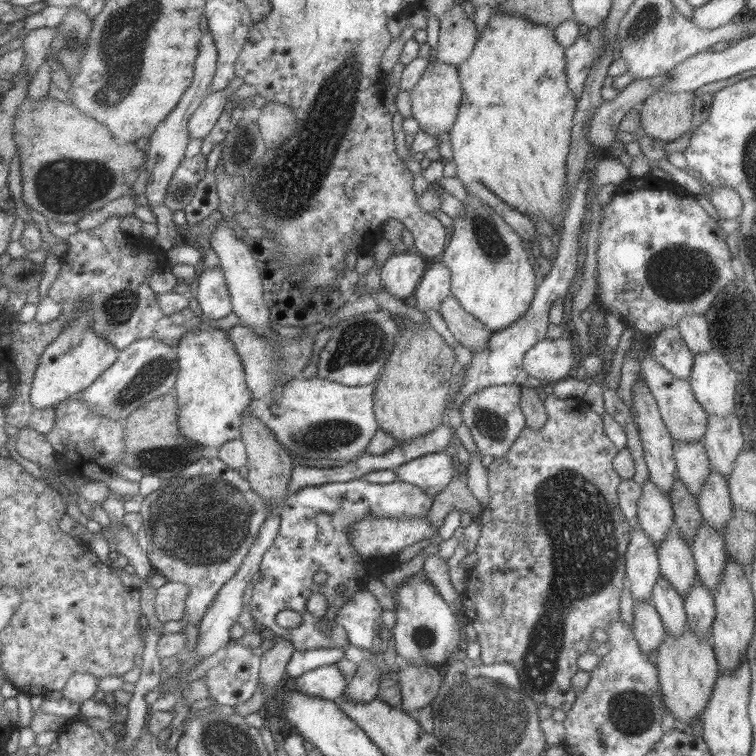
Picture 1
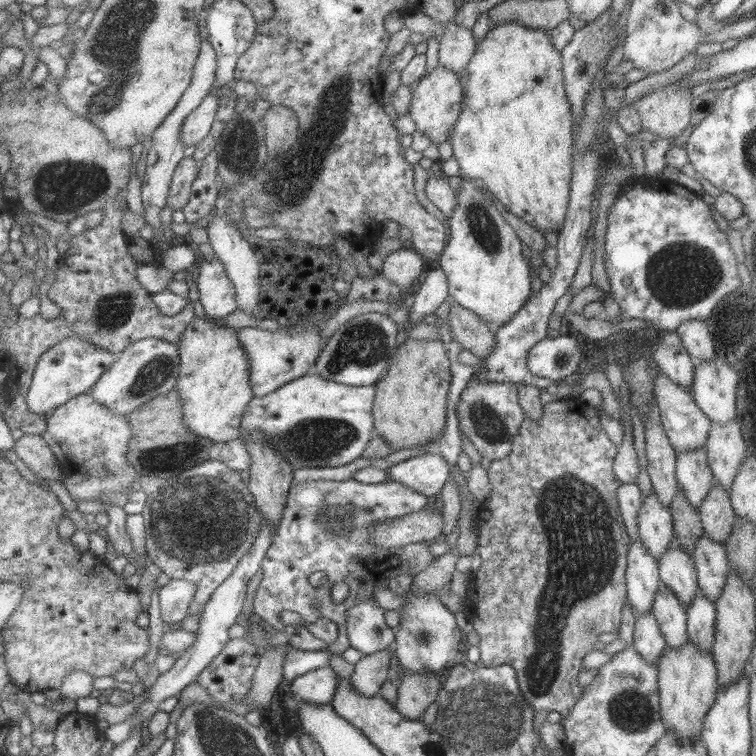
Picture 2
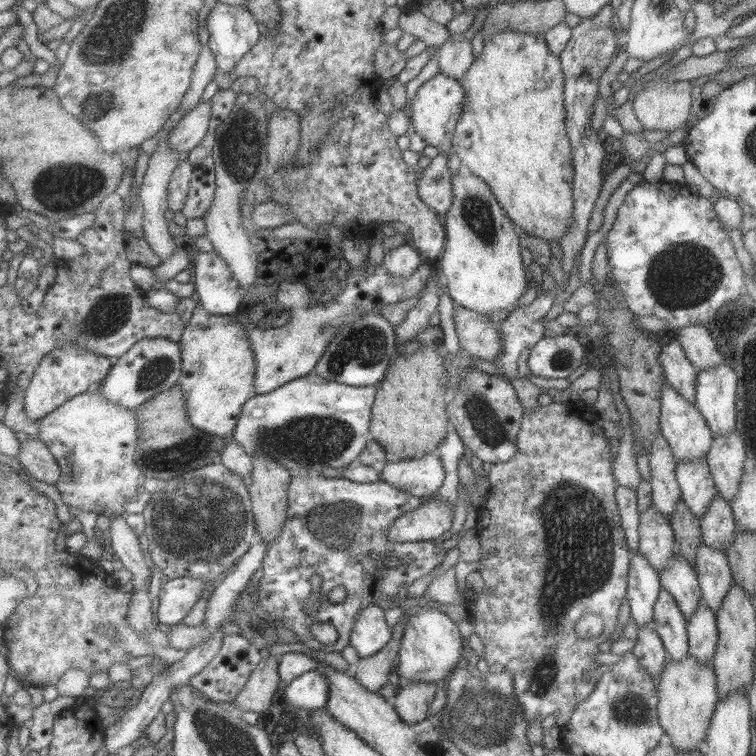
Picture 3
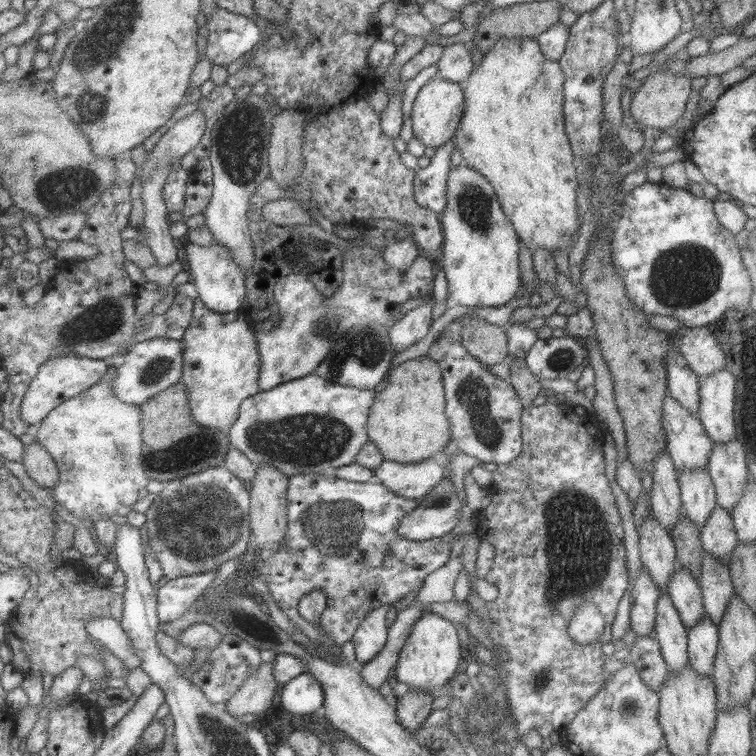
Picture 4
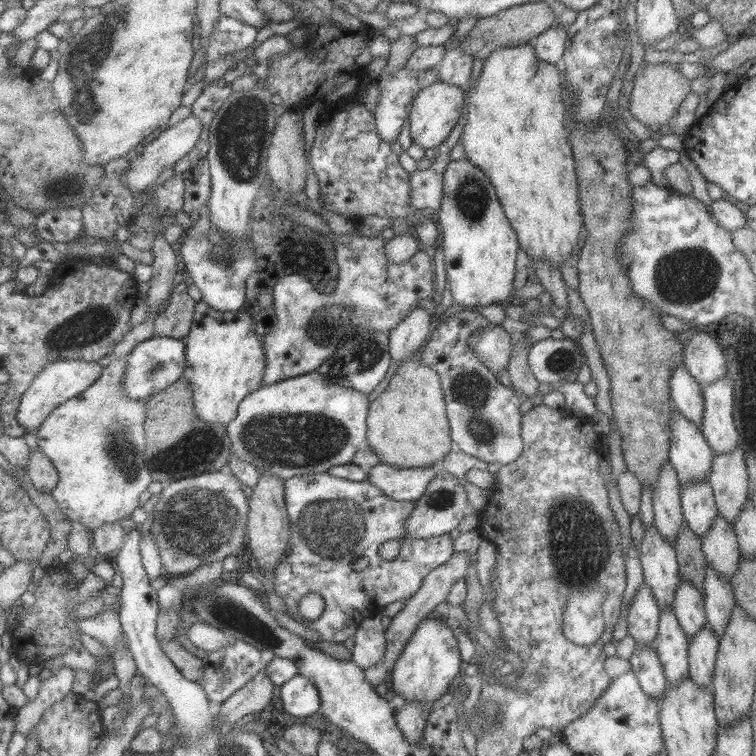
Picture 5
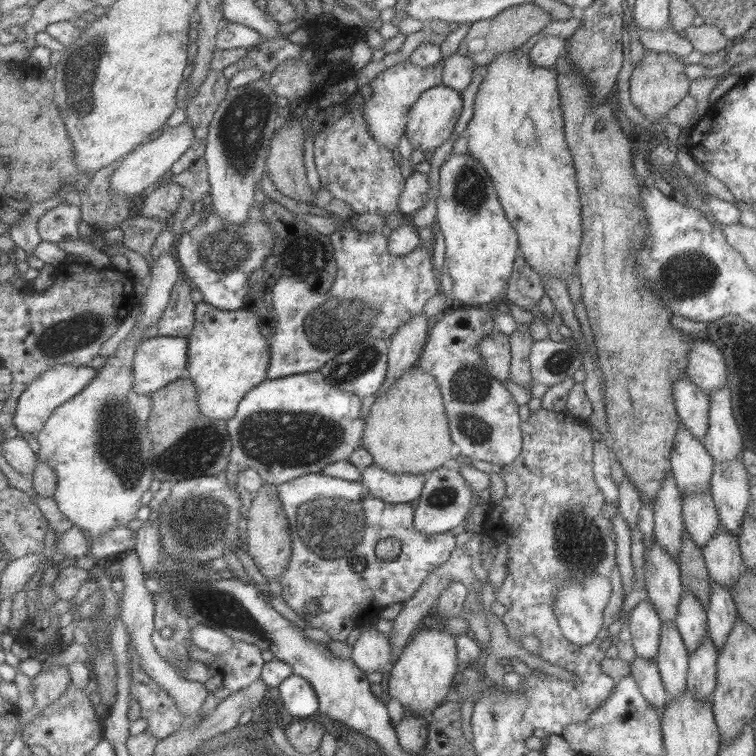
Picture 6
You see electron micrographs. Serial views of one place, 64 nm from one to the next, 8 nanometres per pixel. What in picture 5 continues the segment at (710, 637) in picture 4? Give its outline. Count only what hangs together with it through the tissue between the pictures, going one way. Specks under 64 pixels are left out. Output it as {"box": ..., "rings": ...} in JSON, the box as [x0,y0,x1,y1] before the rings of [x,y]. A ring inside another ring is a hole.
{"box":[688,626,718,686],"rings":[[[707,626],[689,638],[688,679],[697,686],[708,686],[714,673],[718,638]]]}

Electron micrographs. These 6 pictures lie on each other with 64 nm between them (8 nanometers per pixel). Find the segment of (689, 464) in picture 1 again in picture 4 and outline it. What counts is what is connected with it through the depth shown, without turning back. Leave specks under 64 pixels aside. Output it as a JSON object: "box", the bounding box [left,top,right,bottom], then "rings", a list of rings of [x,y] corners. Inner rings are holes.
{"box":[678,468,716,530],"rings":[[[706,468],[678,473],[681,512],[699,530],[716,507],[714,486]]]}

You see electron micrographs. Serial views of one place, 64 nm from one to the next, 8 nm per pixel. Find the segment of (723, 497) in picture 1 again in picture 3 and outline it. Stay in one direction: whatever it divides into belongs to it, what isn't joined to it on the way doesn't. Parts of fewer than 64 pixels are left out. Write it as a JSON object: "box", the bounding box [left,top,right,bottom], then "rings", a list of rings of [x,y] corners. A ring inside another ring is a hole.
{"box":[700,495,737,551],"rings":[[[719,495],[713,497],[700,518],[701,540],[705,546],[725,551],[737,533],[732,508]]]}

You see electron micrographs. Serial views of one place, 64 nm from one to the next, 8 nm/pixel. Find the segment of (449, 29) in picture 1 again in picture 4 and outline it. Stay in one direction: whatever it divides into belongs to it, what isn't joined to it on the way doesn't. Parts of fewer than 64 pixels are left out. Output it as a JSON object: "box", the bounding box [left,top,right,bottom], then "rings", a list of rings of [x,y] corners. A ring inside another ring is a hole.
{"box":[436,42,473,84],"rings":[[[458,42],[443,48],[442,55],[436,62],[438,68],[436,78],[463,84],[473,70],[469,47]]]}

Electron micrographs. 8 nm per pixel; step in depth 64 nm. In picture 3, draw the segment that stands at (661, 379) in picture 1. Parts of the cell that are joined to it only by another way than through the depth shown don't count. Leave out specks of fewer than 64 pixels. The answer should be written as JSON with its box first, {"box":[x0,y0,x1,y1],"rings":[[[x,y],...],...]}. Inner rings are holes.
{"box":[658,383,711,464],"rings":[[[667,383],[663,384],[660,398],[660,417],[658,423],[660,434],[669,445],[676,464],[688,460],[701,459],[709,451],[711,445],[711,431],[708,430],[698,408],[682,399]]]}

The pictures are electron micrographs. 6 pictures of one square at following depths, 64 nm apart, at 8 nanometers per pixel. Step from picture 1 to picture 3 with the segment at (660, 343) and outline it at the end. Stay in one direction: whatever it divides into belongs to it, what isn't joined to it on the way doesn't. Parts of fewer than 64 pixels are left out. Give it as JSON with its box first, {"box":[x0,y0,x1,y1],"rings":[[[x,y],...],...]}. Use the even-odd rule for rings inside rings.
{"box":[658,340,697,404],"rings":[[[671,340],[659,351],[658,362],[663,370],[664,383],[689,404],[695,402],[697,369],[689,363],[677,340]]]}

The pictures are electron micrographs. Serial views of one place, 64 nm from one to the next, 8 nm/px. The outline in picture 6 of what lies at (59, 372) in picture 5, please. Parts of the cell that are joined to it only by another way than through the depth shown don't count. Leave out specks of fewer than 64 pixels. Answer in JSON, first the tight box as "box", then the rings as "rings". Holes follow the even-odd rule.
{"box":[14,365,99,441],"rings":[[[58,365],[41,375],[31,388],[22,394],[18,402],[14,423],[21,432],[21,437],[27,441],[31,438],[37,440],[51,415],[73,397],[77,397],[79,393],[84,393],[87,386],[95,380],[99,371],[87,368],[87,366]]]}

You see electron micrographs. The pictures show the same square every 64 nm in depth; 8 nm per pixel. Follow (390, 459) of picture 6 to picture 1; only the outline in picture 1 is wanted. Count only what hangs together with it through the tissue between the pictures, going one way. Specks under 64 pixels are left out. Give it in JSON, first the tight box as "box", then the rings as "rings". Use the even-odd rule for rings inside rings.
{"box":[373,323,456,444],"rings":[[[427,323],[417,325],[415,332],[406,329],[400,331],[399,342],[395,343],[386,365],[383,366],[382,374],[379,375],[379,381],[375,384],[373,406],[378,428],[393,437],[397,444],[423,437],[442,424],[447,398],[455,375],[456,361],[454,356],[452,346],[448,346]]]}

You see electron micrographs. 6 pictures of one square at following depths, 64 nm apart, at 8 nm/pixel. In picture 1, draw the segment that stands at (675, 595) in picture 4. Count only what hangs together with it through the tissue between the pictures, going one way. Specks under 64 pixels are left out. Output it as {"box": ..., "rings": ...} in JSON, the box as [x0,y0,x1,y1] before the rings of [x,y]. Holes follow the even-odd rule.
{"box":[656,529,696,599],"rings":[[[670,529],[656,549],[658,574],[665,578],[682,599],[691,591],[696,578],[694,558],[689,546],[678,531]]]}

